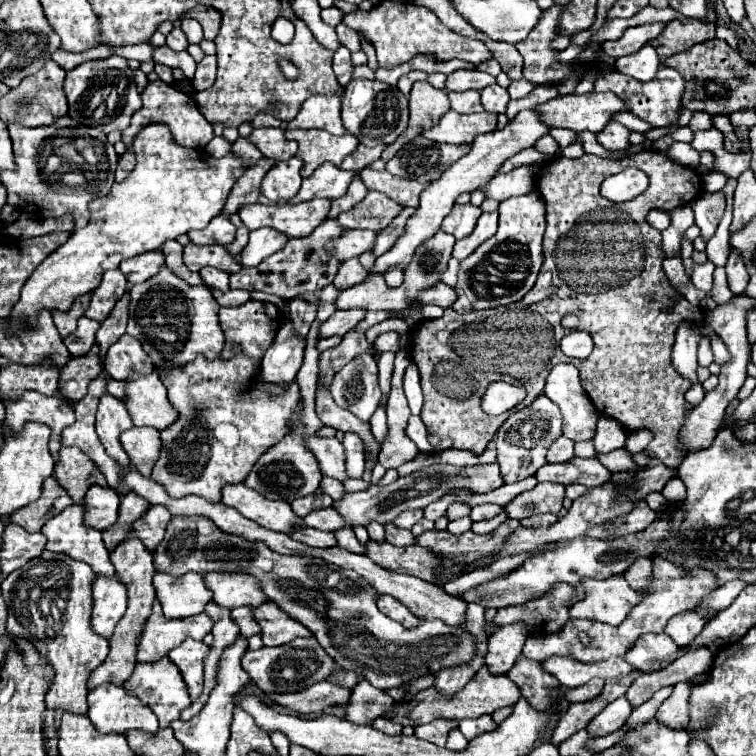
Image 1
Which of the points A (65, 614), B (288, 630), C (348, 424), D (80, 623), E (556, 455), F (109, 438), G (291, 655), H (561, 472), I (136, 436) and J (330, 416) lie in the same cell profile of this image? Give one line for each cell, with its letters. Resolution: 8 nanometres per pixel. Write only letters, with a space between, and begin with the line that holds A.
A D
B
C J
E
F
G
H
I

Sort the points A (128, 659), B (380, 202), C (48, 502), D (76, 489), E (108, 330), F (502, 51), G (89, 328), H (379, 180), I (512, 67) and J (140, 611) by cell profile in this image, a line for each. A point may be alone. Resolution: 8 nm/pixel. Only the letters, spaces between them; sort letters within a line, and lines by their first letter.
A J
B
C
D
E
F I
G
H

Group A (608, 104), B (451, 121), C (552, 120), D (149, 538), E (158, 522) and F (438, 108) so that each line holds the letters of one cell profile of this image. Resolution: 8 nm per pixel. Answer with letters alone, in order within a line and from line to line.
A C
B
D E
F

